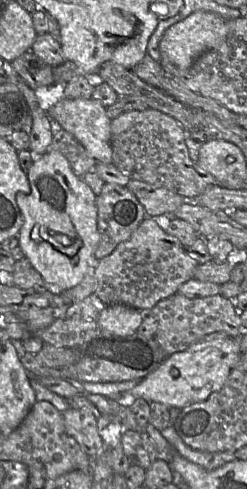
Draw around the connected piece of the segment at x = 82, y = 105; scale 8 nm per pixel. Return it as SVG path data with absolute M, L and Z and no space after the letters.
M63 98L48 111L48 115L71 133L93 159L112 163L111 119L99 101Z

